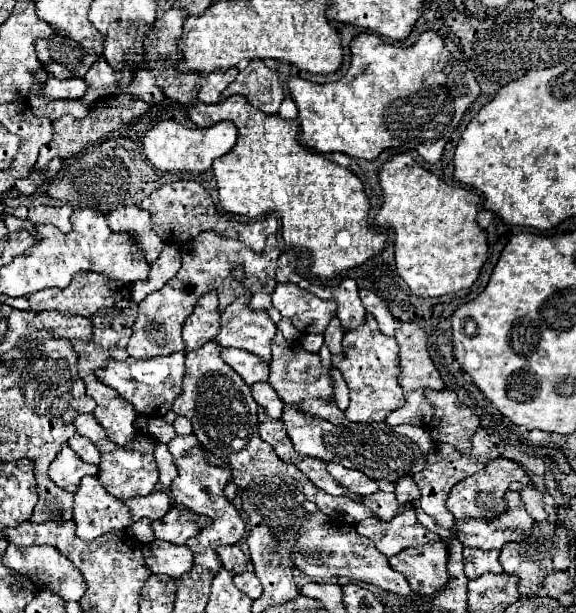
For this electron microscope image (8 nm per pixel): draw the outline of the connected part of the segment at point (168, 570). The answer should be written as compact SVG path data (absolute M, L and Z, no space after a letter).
M153 540L141 546L145 564L153 574L167 574L171 578L179 578L193 566L193 554L189 554L189 548L183 544L171 544L165 540Z

